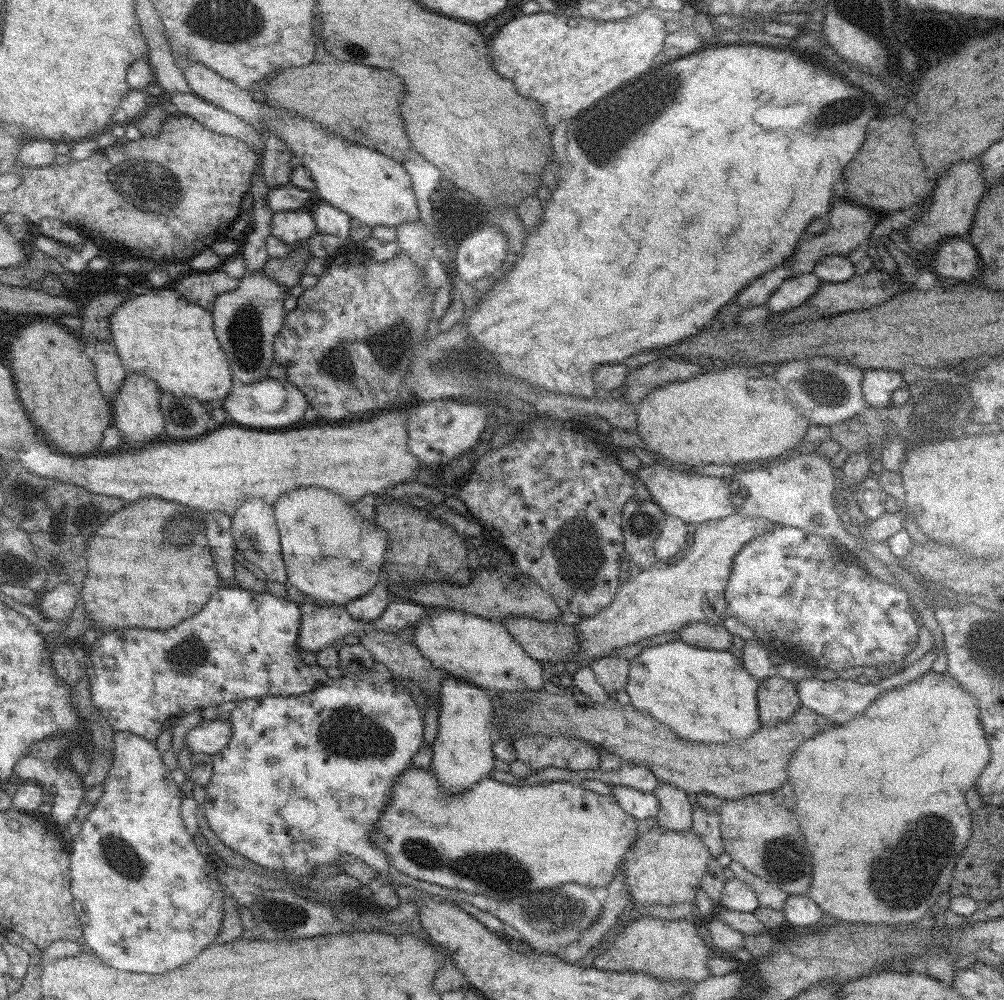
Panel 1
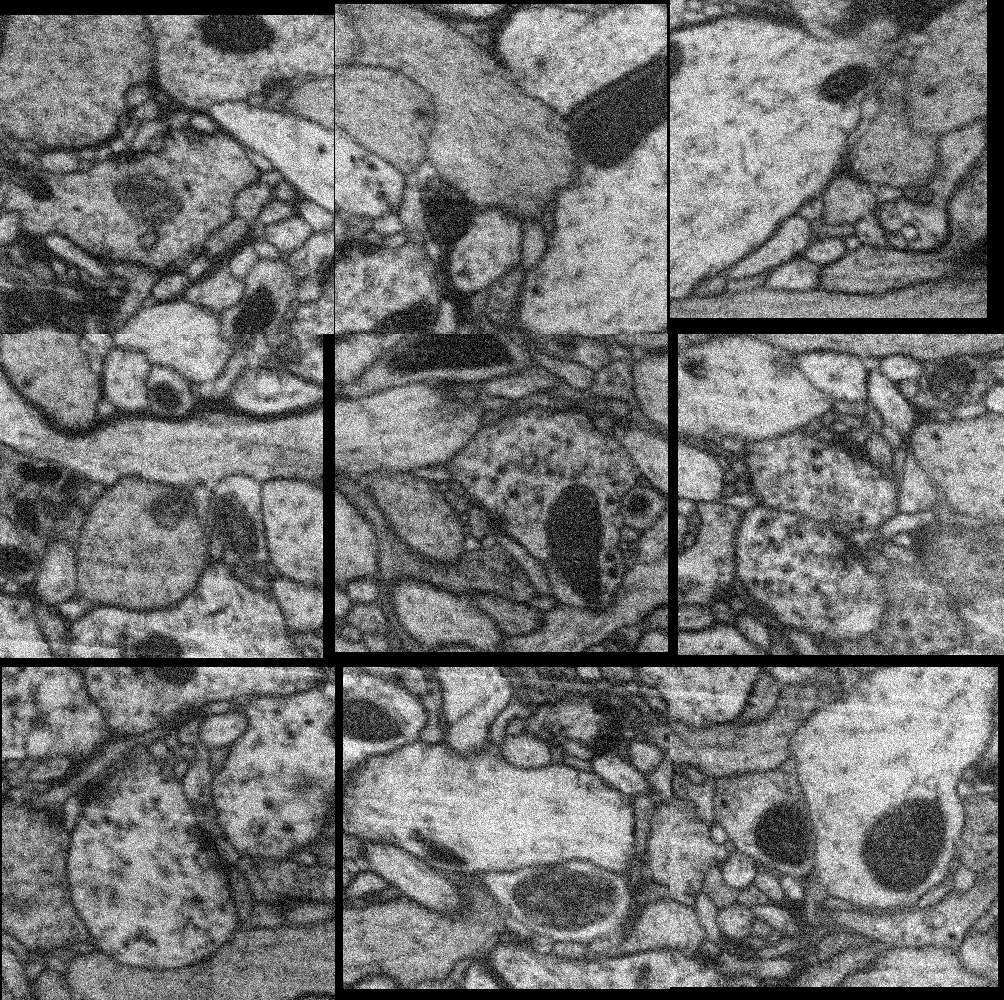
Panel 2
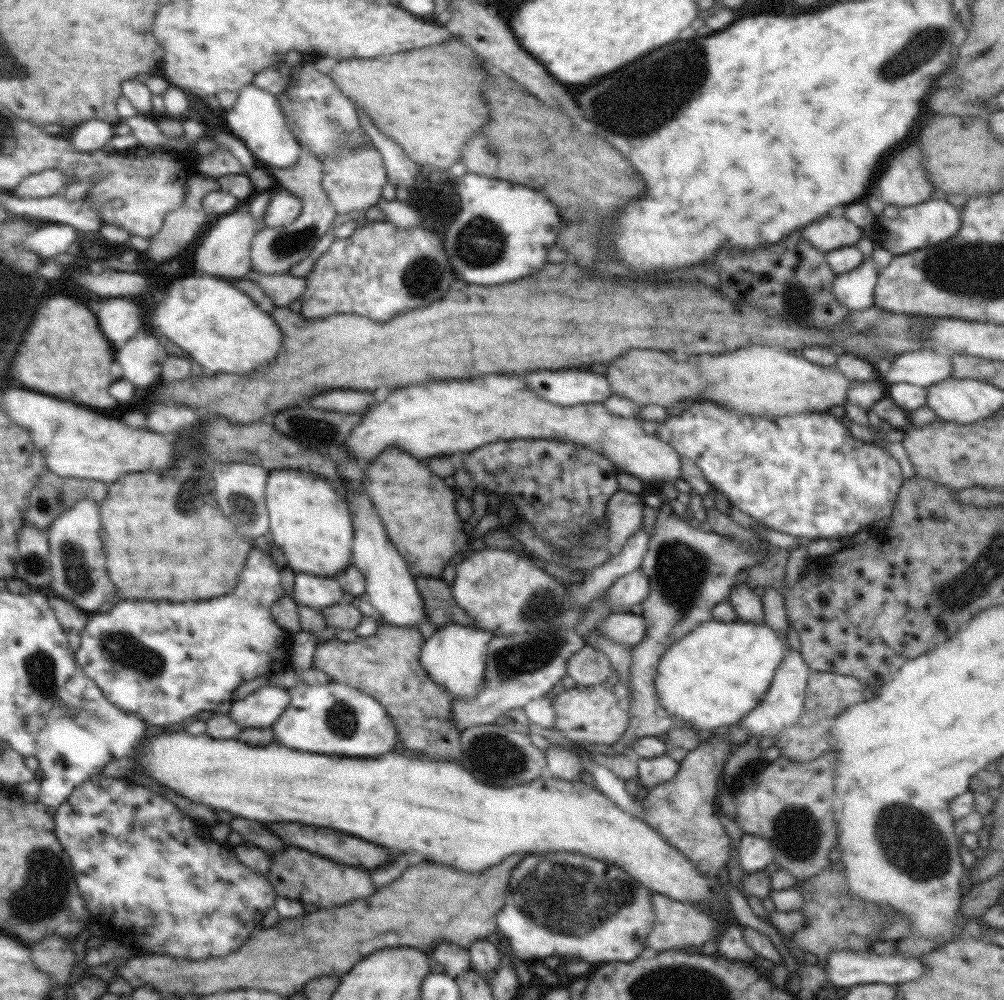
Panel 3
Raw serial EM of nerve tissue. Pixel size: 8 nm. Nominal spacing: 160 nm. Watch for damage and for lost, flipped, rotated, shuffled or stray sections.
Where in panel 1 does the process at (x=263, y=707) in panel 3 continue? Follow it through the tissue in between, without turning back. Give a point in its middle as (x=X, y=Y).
(x=211, y=737)

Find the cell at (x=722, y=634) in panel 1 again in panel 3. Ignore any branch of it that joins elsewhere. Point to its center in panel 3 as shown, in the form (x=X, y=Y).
(x=627, y=629)

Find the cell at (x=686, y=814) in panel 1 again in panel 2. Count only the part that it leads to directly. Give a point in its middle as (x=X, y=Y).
(x=668, y=779)

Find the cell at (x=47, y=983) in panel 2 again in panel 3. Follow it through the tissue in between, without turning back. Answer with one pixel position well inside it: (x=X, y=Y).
(x=55, y=955)

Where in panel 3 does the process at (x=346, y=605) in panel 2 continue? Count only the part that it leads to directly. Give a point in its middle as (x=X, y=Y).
(x=320, y=593)

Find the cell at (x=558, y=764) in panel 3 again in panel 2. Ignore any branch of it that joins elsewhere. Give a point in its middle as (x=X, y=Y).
(x=626, y=779)

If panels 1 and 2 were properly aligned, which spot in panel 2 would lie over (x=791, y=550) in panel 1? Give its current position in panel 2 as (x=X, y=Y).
(x=799, y=537)

